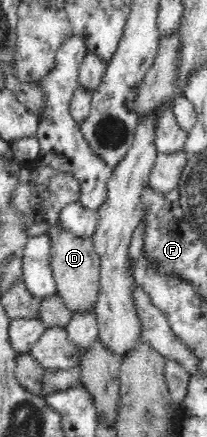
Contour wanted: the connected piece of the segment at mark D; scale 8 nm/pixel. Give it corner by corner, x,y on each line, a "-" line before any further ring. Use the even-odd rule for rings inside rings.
59,223
46,232
50,240
50,267
57,285
57,294
71,312
95,309
99,294
100,260
91,238
79,238
63,229

